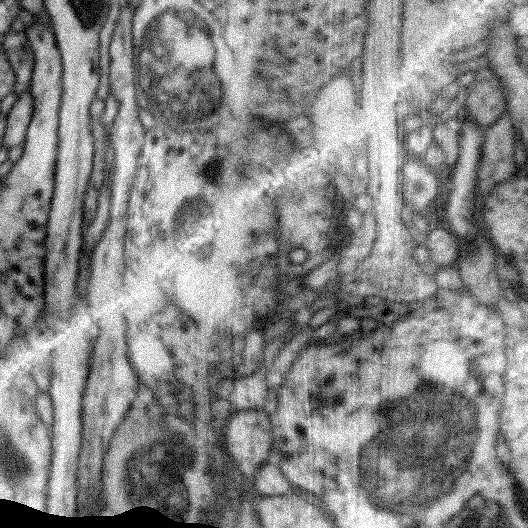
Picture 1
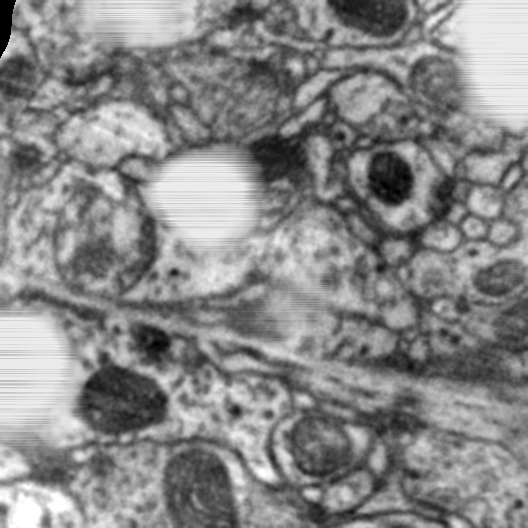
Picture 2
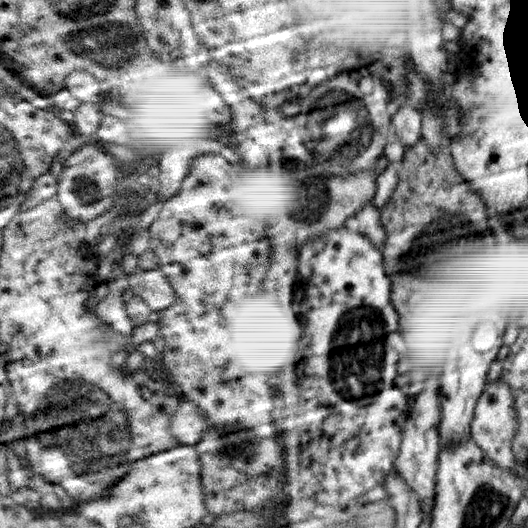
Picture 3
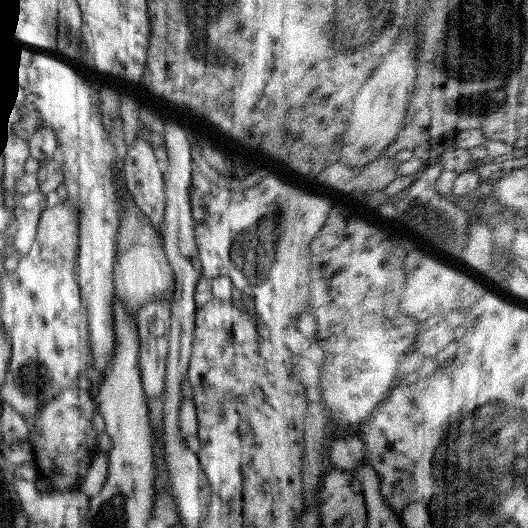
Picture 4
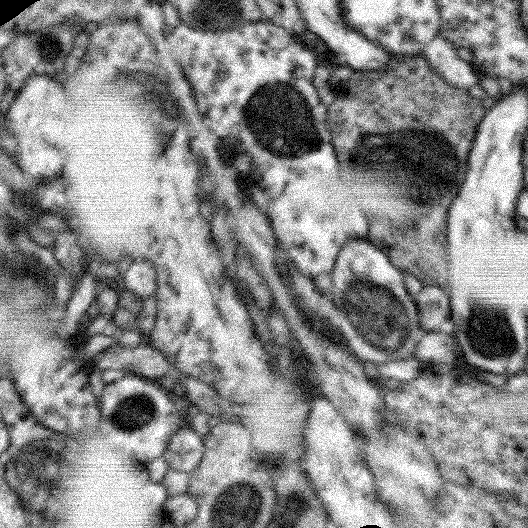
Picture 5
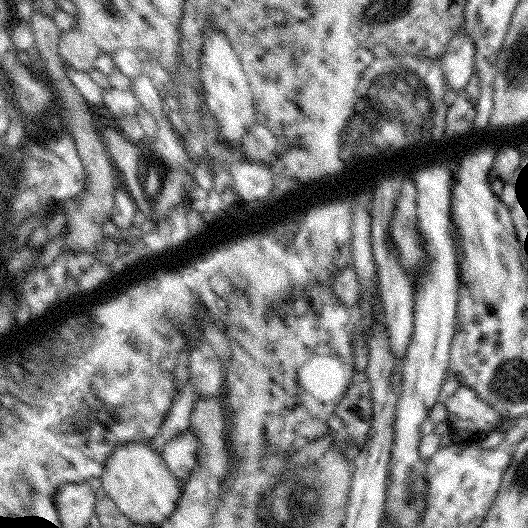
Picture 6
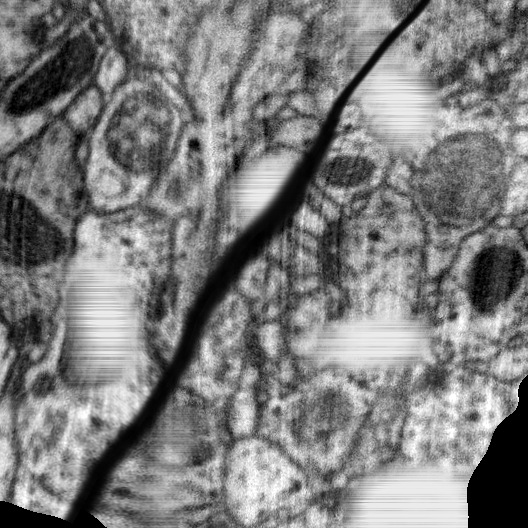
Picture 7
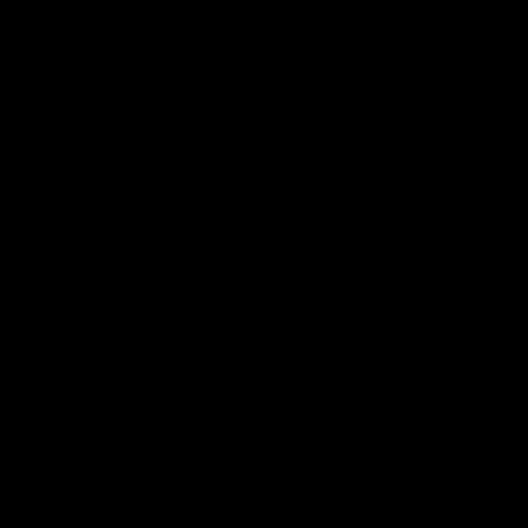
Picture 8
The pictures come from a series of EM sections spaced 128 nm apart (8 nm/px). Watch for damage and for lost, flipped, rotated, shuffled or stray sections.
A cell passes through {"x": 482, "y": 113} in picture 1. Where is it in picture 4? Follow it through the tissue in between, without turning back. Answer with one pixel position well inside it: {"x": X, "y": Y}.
{"x": 486, "y": 74}

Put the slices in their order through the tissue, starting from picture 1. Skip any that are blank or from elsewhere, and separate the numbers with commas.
1, 6, 4, 3, 7, 5, 2

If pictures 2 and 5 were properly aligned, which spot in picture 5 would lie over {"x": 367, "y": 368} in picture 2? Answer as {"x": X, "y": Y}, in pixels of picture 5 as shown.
{"x": 311, "y": 361}

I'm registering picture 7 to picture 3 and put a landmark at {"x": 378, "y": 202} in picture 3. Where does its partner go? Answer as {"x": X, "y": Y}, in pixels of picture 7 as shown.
{"x": 87, "y": 196}

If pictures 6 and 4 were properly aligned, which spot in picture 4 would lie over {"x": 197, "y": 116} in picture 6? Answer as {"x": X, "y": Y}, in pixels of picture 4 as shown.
{"x": 395, "y": 169}

